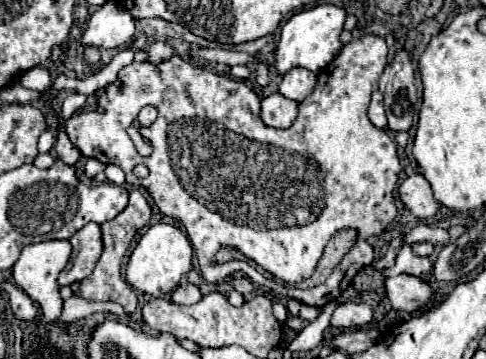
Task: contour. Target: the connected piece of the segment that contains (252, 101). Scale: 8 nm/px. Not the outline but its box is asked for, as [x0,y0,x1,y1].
[66,35,402,307]

